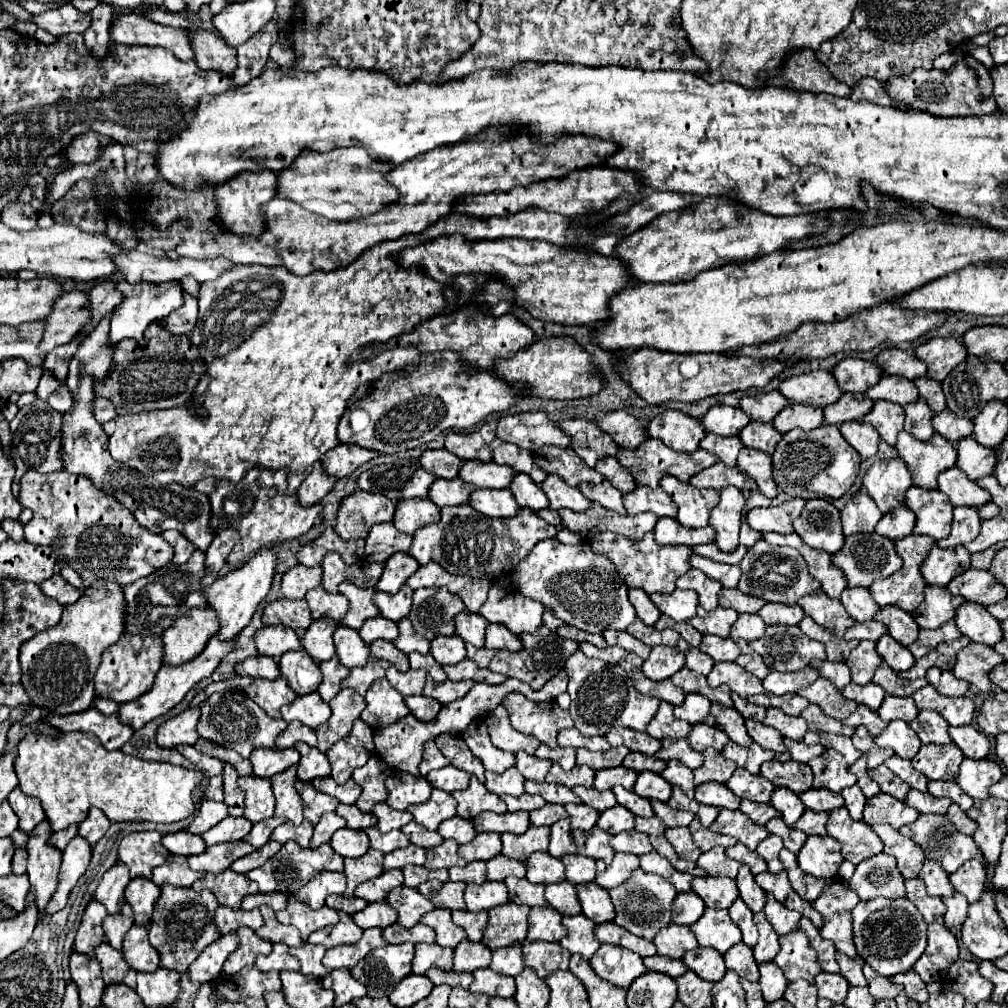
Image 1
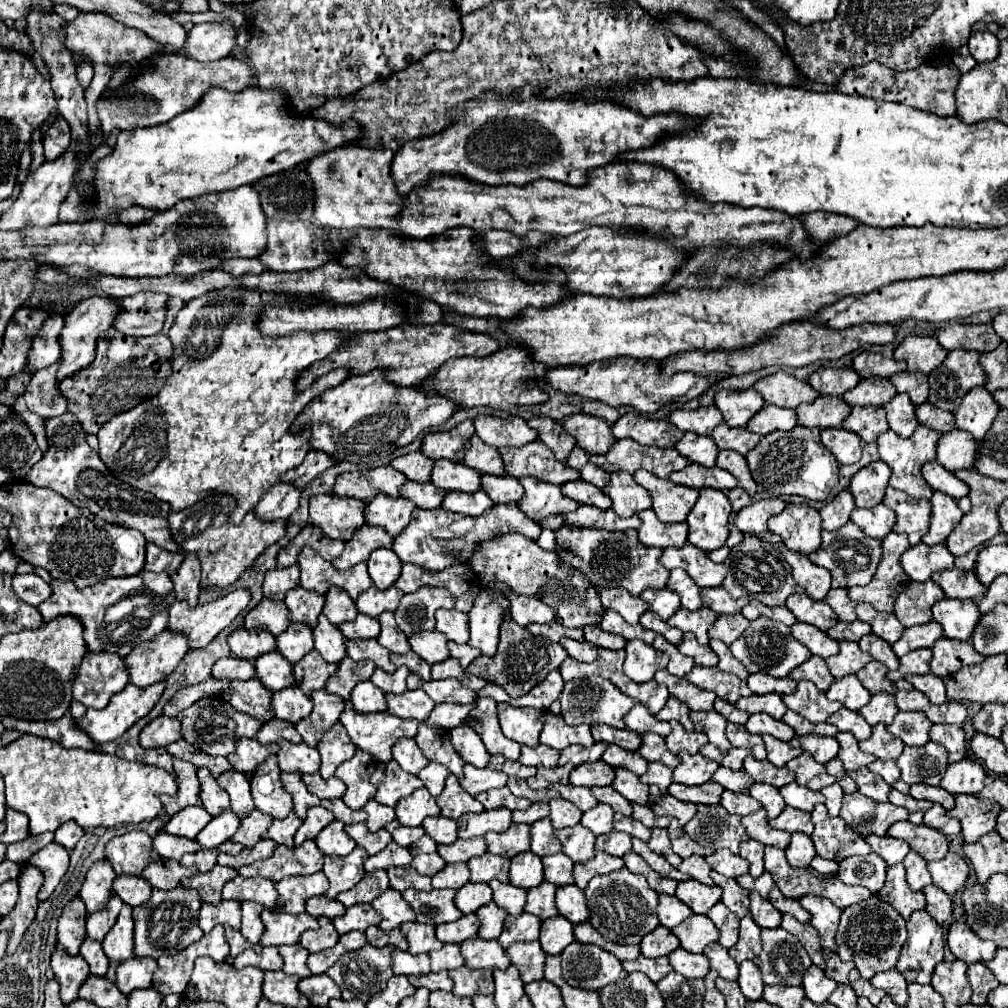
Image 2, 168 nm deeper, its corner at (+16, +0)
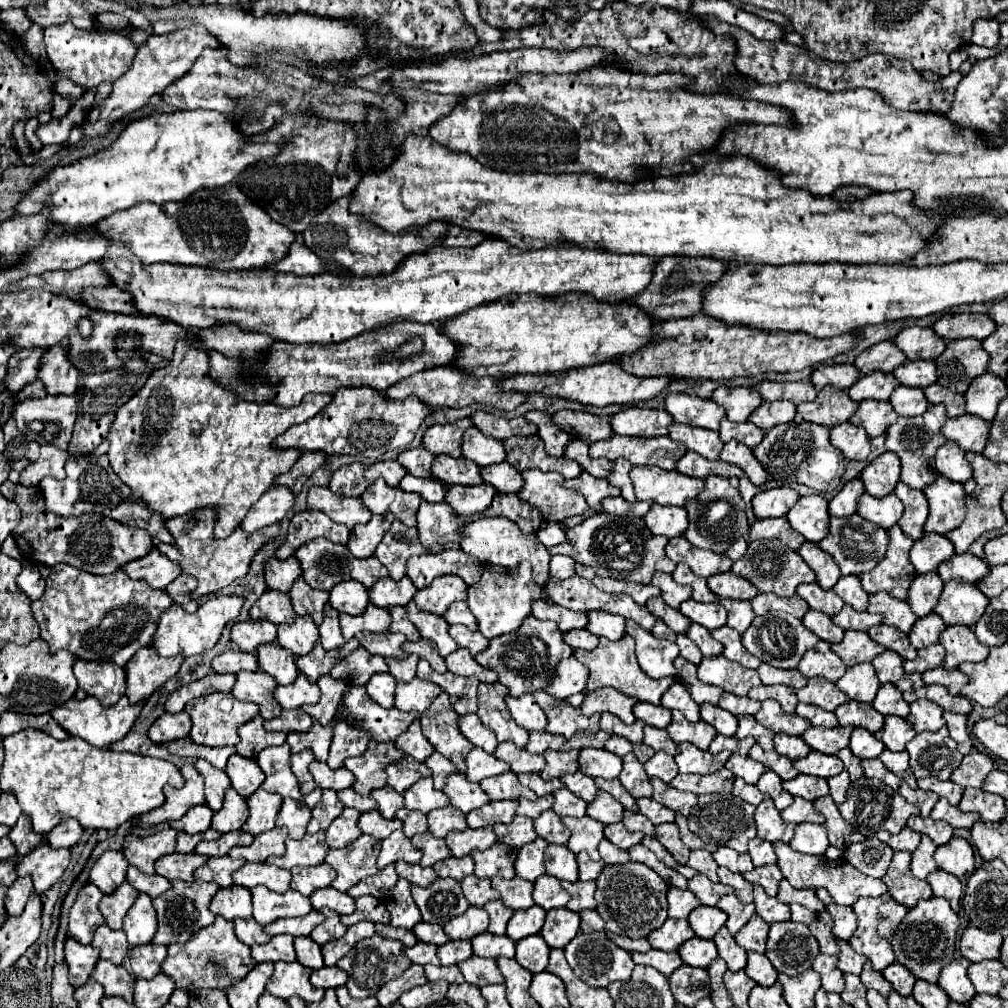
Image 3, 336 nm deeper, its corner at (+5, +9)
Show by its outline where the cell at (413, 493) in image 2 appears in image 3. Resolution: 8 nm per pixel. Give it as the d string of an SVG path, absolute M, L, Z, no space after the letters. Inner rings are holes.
M407 473L407 475L401 479L399 487L401 487L403 491L421 493L421 497L423 497L425 501L429 501L429 503L439 503L439 501L443 501L443 497L445 497L445 487L443 487L443 483L441 483L439 479L435 479L435 477L423 479L423 477L415 477L415 475L409 475L409 473Z

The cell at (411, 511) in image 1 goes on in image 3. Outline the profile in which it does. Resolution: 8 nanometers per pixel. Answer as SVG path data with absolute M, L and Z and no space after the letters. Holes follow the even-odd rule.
M375 481L375 485L363 493L361 501L373 515L393 513L407 527L415 527L415 513L421 503L421 495L389 487L385 481Z

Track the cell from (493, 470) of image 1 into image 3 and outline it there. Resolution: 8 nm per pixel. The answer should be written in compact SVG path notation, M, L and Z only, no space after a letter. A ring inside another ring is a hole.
M437 455L433 465L435 479L443 481L445 485L481 485L481 467L471 463L469 459L453 459L447 455Z

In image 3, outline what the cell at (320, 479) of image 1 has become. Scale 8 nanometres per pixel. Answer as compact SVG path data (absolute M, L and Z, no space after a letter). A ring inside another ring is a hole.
M273 485L263 493L263 497L249 509L241 527L247 533L263 529L267 525L279 523L295 507L295 493L285 485Z

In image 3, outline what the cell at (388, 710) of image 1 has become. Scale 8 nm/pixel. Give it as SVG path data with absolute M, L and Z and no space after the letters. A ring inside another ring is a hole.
M377 673L375 677L371 677L371 681L365 685L367 695L379 703L385 709L393 707L393 699L395 699L395 685L397 681L389 675L389 673Z

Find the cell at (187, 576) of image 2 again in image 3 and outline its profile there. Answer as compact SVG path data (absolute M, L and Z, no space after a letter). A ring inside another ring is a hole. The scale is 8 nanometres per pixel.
M183 573L183 575L179 575L171 585L167 585L167 593L171 595L171 599L177 603L177 605L181 605L187 613L191 611L191 613L195 613L197 611L197 601L193 601L193 589L197 587L197 579L193 577L193 575L189 575L189 573Z

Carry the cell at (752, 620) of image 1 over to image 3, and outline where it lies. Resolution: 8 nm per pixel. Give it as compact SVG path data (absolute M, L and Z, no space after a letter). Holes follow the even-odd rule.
M723 599L721 605L727 609L727 625L739 633L745 633L745 629L751 625L755 619L755 613L751 609L749 601L733 601L733 599Z

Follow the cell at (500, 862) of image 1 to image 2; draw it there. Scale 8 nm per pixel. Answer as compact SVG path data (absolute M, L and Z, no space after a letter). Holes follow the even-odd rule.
M484 854L478 858L472 858L468 862L468 868L472 872L470 882L490 882L490 880L500 880L508 882L508 870L510 870L510 860L498 858L494 854Z

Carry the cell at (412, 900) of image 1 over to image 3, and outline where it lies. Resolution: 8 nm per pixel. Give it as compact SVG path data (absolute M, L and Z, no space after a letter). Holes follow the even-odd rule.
M399 879L387 897L387 911L391 913L393 927L413 929L421 921L419 907L411 897L411 883L407 879Z

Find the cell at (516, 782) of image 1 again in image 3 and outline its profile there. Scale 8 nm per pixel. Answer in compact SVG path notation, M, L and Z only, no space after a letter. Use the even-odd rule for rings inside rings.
M479 747L471 749L471 753L467 755L465 761L467 761L465 775L471 783L481 783L481 779L495 777L495 775L509 771L509 765L505 761L499 761L493 755L483 753L483 749L479 749Z

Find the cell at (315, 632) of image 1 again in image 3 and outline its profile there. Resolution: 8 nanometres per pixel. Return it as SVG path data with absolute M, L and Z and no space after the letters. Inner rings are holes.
M301 615L295 619L293 625L279 625L277 627L277 641L285 649L293 651L297 657L311 653L315 643L319 641L317 625L311 617Z

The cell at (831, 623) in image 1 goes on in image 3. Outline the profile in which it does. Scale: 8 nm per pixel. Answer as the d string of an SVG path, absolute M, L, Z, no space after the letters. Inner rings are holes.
M817 583L799 585L797 595L803 597L803 599L809 603L811 609L821 611L821 613L825 613L825 615L829 615L829 617L833 617L835 613L839 613L841 607L843 607L843 601L841 601L841 597L839 597L835 591L831 591L831 589L825 591L825 589L821 589Z

